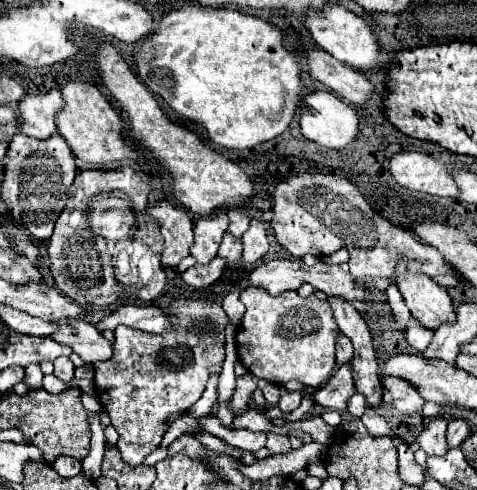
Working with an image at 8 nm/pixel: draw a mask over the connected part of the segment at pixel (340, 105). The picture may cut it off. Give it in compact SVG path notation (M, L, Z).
M313 91L305 97L305 111L301 113L299 125L301 125L301 133L307 139L311 139L327 149L343 149L349 143L353 143L359 135L357 113L347 103L343 103L337 95L333 95L331 91Z

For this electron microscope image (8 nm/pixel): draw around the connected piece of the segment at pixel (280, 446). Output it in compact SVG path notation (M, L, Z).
M267 433L267 449L271 453L283 453L291 449L289 437L287 435L275 435L275 433Z

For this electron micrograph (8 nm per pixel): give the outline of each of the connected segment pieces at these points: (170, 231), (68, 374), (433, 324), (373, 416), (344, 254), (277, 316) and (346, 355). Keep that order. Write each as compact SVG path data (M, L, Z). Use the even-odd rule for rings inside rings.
M161 201L157 205L159 207L148 207L146 210L159 223L164 239L161 263L167 267L177 267L181 259L189 255L193 245L193 221L183 209L174 207L169 201Z
M59 357L59 359L55 359L55 375L61 379L61 381L71 381L73 379L73 363L71 363L71 359L69 357Z
M399 255L395 277L397 277L397 287L411 315L423 327L435 331L439 325L455 319L455 311L447 289L435 283L425 273L411 273L407 269L407 259L403 255Z
M369 409L363 413L361 421L363 421L363 425L367 427L367 431L369 431L371 435L375 435L375 437L383 437L383 435L393 437L393 435L395 435L393 429L391 429L389 423L387 423L387 417L381 417L381 415L377 415L377 413L369 411Z
M345 248L332 253L331 255L324 256L321 261L326 265L339 265L346 263L349 260L349 252Z
M247 287L239 299L247 311L237 329L237 355L253 375L275 385L297 379L311 389L321 387L331 377L339 327L331 305L323 297L303 299L297 291L271 297L259 287Z
M341 335L337 343L337 367L349 363L351 359L353 359L353 343L345 335Z

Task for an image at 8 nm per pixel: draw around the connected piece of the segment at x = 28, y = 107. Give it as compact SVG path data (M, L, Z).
M51 89L49 93L39 95L25 95L19 103L19 131L25 135L31 135L35 139L47 139L51 133L57 133L57 127L53 123L55 111L63 107L63 99L57 89Z

